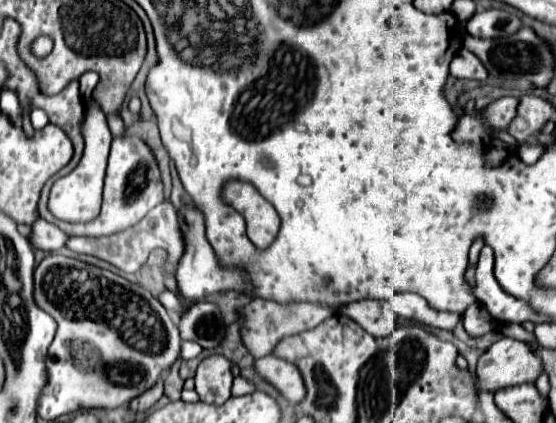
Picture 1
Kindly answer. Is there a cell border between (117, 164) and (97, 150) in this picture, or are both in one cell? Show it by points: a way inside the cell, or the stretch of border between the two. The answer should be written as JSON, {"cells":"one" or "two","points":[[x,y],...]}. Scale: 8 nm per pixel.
{"cells":"two","points":[[103,197],[106,167],[108,163],[112,139],[114,137]]}

